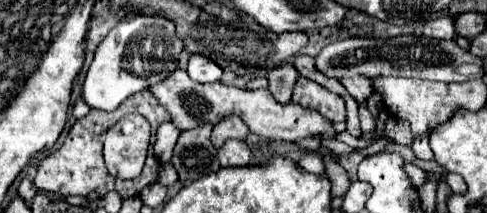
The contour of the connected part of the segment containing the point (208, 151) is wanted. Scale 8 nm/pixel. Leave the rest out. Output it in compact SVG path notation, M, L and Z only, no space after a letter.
M202 123L196 129L180 133L172 155L172 165L176 167L182 183L190 183L202 175L220 169L216 149L210 143L210 133L210 123Z

